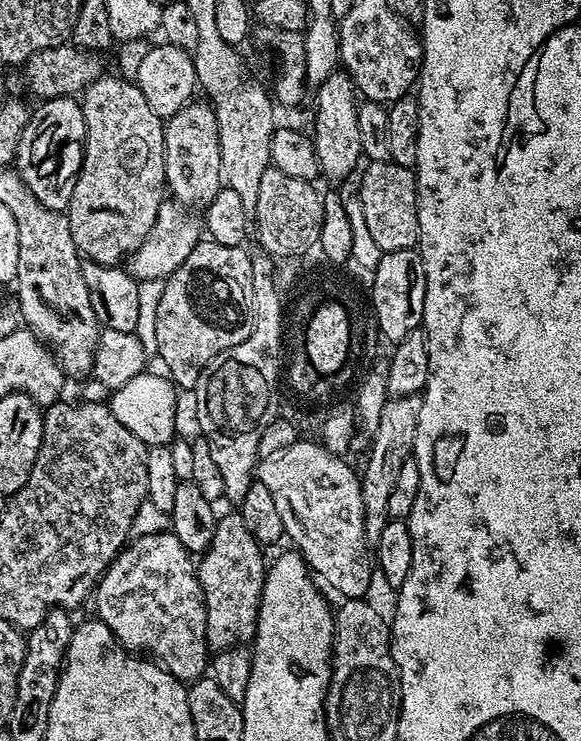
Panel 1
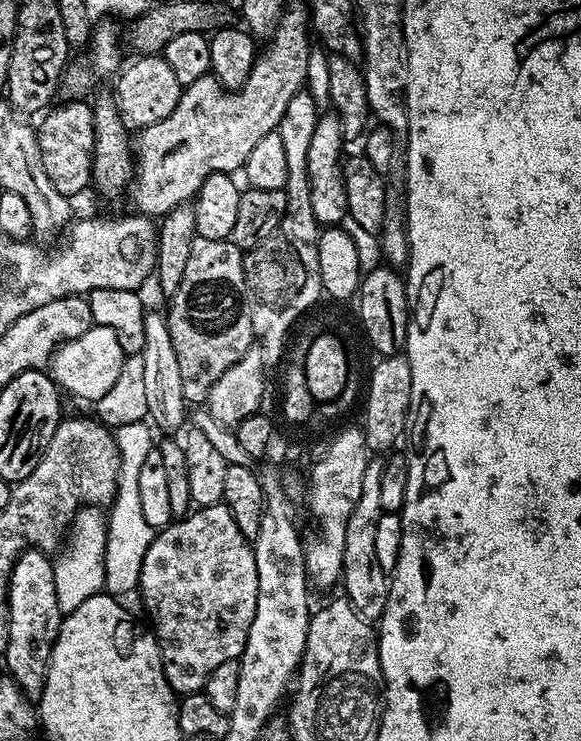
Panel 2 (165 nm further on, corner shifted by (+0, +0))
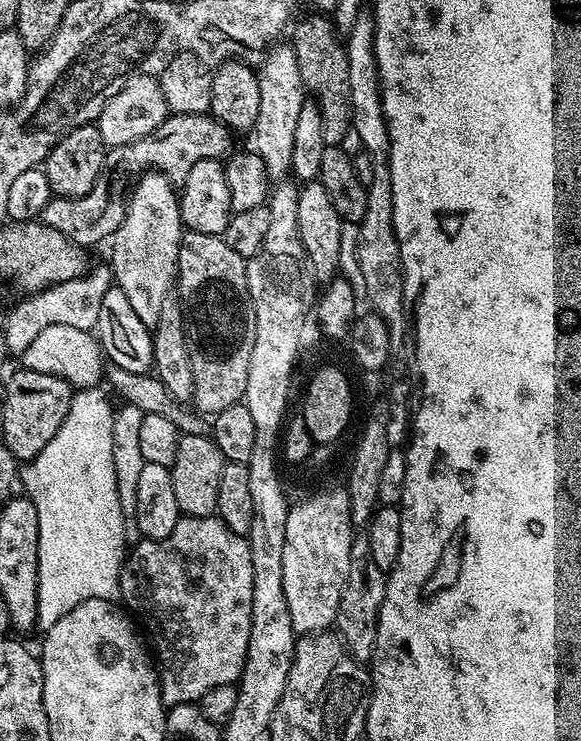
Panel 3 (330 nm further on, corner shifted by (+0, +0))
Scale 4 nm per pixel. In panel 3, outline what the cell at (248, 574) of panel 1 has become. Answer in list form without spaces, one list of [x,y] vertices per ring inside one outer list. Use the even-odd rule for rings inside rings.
[[[215,514],[181,515],[180,521],[166,538],[141,538],[131,545],[124,567],[120,570],[119,599],[124,600],[123,607],[137,621],[140,619],[148,631],[147,639],[158,665],[160,697],[168,708],[179,704],[196,704],[202,694],[214,690],[214,686],[226,686],[239,681],[244,673],[244,663],[250,646],[253,598],[252,545],[245,537],[234,534],[234,530],[226,527]]]

